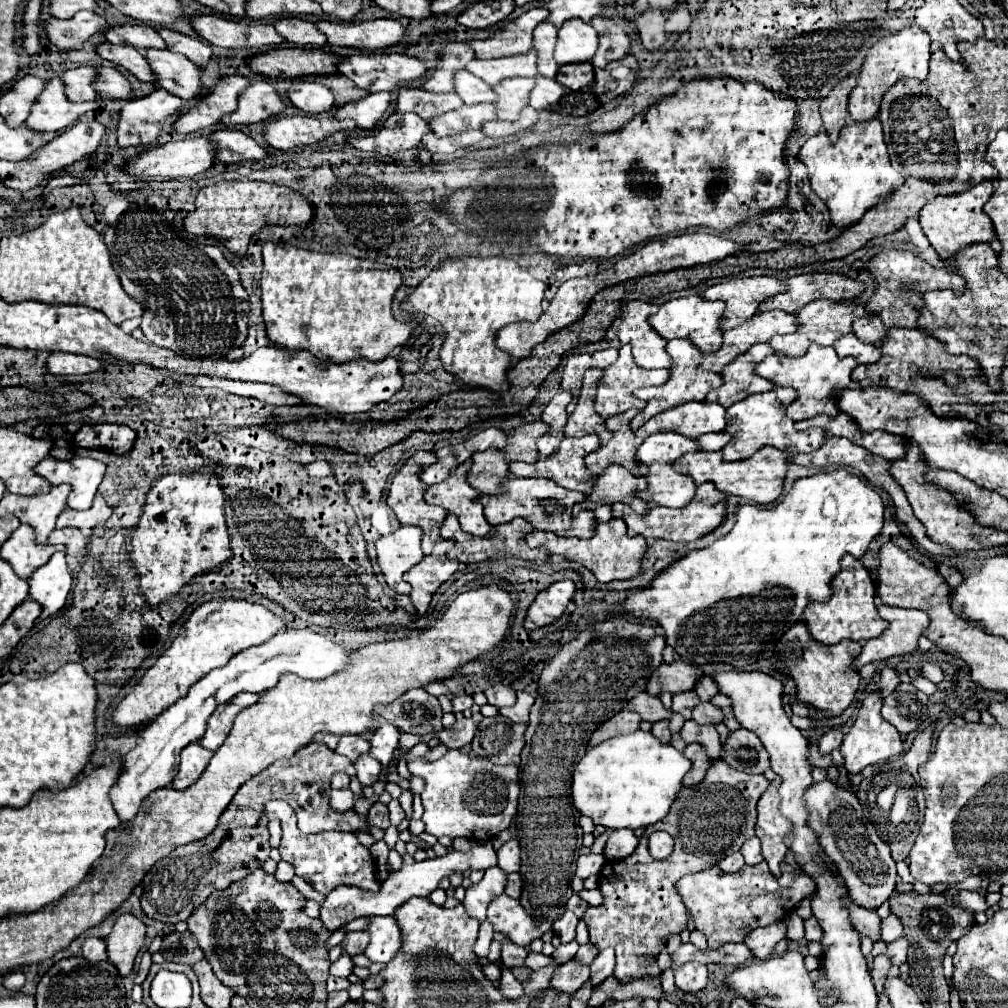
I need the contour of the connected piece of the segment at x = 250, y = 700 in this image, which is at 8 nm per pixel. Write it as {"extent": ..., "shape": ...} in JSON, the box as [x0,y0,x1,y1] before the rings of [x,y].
{"extent":[199,694,261,750],"shape":[[[237,694],[231,702],[219,706],[219,708],[215,710],[215,714],[211,716],[211,720],[209,720],[209,728],[207,728],[205,736],[203,736],[199,742],[201,742],[207,750],[217,750],[217,748],[225,742],[225,738],[229,736],[229,732],[231,732],[231,728],[233,728],[233,722],[235,722],[235,716],[237,716],[243,708],[255,704],[255,702],[259,700],[259,696],[261,696],[261,694]]]}

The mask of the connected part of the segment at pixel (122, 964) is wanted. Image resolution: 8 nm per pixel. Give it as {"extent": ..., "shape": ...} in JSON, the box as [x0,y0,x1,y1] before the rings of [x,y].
{"extent":[105,914,145,976],"shape":[[[121,914],[105,942],[109,960],[117,966],[121,976],[127,976],[133,970],[135,956],[145,942],[145,924],[133,914]]]}

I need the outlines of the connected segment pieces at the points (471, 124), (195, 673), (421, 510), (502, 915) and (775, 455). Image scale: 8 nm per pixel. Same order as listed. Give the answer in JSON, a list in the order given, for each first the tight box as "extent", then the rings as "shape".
[{"extent":[427,104,495,136],"shape":[[[493,104],[461,106],[459,110],[451,110],[451,114],[441,114],[439,118],[431,118],[431,122],[427,124],[431,126],[435,136],[451,136],[467,130],[477,130],[487,120],[495,120]]]},{"extent":[113,600,285,728],"shape":[[[211,600],[201,604],[181,626],[179,636],[173,640],[171,648],[167,648],[157,658],[155,666],[145,672],[141,682],[133,686],[125,700],[117,706],[117,710],[113,712],[115,724],[119,728],[133,728],[151,722],[155,716],[167,710],[167,706],[183,698],[187,694],[187,688],[199,682],[203,674],[209,674],[213,668],[225,666],[235,654],[267,642],[281,630],[285,630],[283,620],[259,604],[251,604],[245,600]]]},{"extent":[387,452,447,548],"shape":[[[415,452],[407,462],[405,466],[397,472],[397,476],[393,478],[393,484],[389,488],[389,498],[387,498],[387,504],[391,506],[391,510],[397,514],[399,522],[401,524],[411,524],[411,526],[419,526],[423,530],[423,542],[425,542],[425,548],[431,548],[441,536],[439,536],[439,526],[443,524],[443,518],[447,516],[447,512],[443,508],[437,508],[437,506],[429,506],[425,502],[425,492],[427,492],[427,484],[419,478],[419,474],[431,466],[431,462],[435,462],[435,454],[433,452]]]},{"extent":[487,894,551,948],"shape":[[[501,894],[489,904],[487,920],[491,922],[495,932],[505,934],[513,944],[523,948],[527,948],[535,938],[541,938],[545,932],[551,930],[551,920],[535,922],[525,912],[525,908],[507,894]]]},{"extent":[675,446,791,504],"shape":[[[765,446],[757,450],[751,458],[739,460],[739,462],[725,462],[721,458],[721,452],[689,452],[675,462],[675,470],[691,476],[699,484],[713,482],[727,496],[733,494],[733,496],[755,500],[757,504],[771,504],[781,496],[789,462],[791,462],[791,454]]]}]

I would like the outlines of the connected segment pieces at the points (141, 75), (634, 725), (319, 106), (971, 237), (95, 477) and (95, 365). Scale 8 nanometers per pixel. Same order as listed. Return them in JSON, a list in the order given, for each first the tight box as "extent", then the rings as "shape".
[{"extent":[97,42,155,82],"shape":[[[103,42],[97,48],[97,54],[109,62],[113,62],[115,66],[123,66],[127,68],[133,76],[137,76],[143,82],[155,82],[155,76],[151,74],[151,68],[147,64],[147,60],[139,54],[139,50],[127,46],[127,44],[111,44],[111,42]]]},{"extent":[589,710,641,746],"shape":[[[621,710],[619,714],[615,714],[611,720],[607,720],[605,724],[601,724],[593,732],[593,736],[589,740],[589,746],[597,746],[603,740],[609,740],[609,738],[619,736],[619,734],[635,732],[635,730],[639,730],[639,724],[641,724],[641,716],[639,714],[629,712],[629,710]]]},{"extent":[287,80,333,116],"shape":[[[295,80],[287,96],[295,108],[313,116],[333,108],[333,92],[315,80]]]},{"extent":[919,180,995,260],"shape":[[[985,180],[985,182],[973,186],[967,192],[961,192],[961,194],[955,194],[955,196],[939,196],[933,202],[929,202],[927,206],[921,208],[921,214],[919,214],[921,228],[923,228],[925,236],[929,238],[931,246],[941,256],[941,260],[953,258],[965,246],[971,246],[971,244],[977,244],[977,242],[989,244],[989,242],[995,240],[993,222],[983,212],[983,206],[991,198],[991,194],[993,194],[993,184],[989,180]]]},{"extent":[35,458,105,510],"shape":[[[43,458],[35,466],[35,474],[45,478],[49,484],[69,484],[71,492],[67,496],[67,506],[73,510],[87,510],[95,498],[97,486],[103,480],[105,464],[93,458],[73,458],[73,460],[55,460]]]},{"extent":[47,352,101,376],"shape":[[[53,352],[47,358],[47,370],[49,374],[61,376],[61,374],[89,374],[99,370],[101,360],[91,356],[79,356],[79,354],[67,354],[67,352]]]}]

